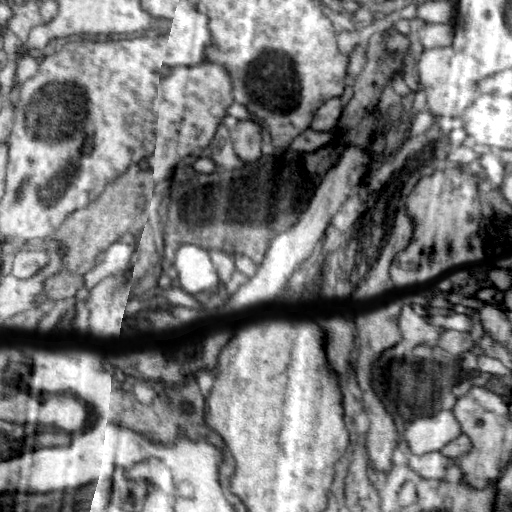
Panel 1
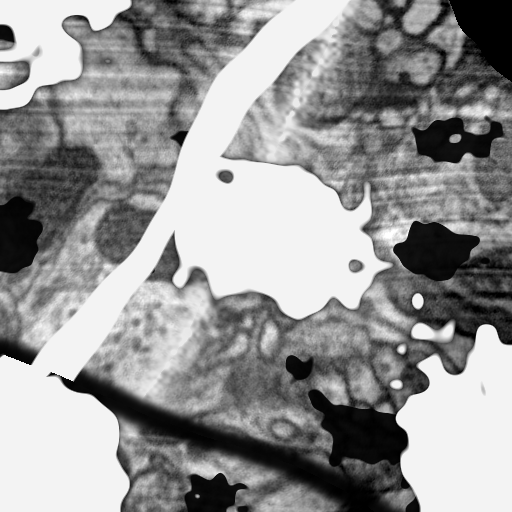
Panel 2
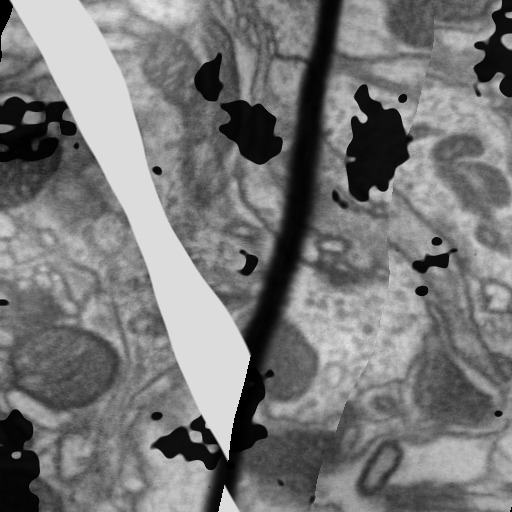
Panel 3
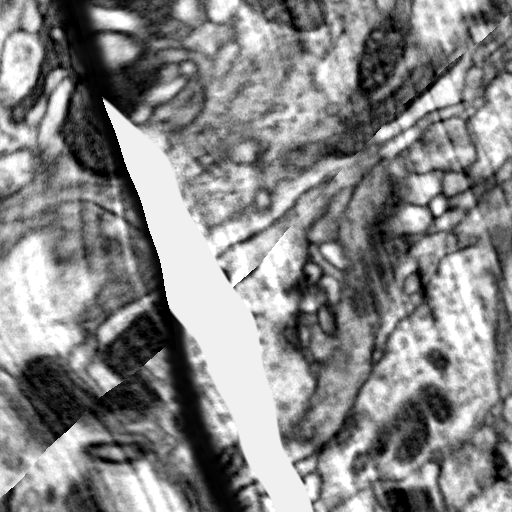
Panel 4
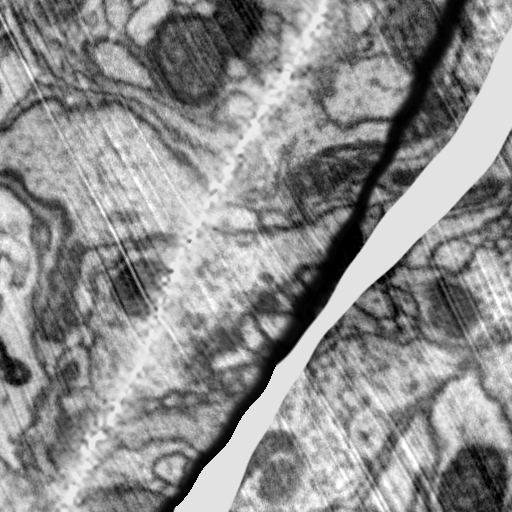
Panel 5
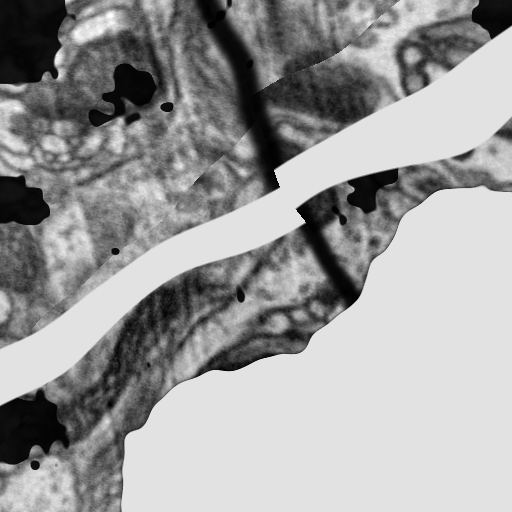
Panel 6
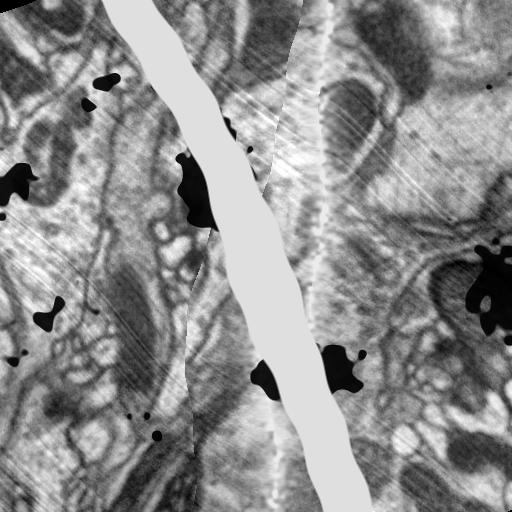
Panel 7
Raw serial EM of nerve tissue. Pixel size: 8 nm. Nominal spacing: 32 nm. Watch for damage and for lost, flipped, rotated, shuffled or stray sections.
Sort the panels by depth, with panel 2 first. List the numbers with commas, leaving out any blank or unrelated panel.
2, 4, 3, 7, 6, 5, 1

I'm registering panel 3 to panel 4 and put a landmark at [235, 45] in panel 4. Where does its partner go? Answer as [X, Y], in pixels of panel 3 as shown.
[42, 232]

